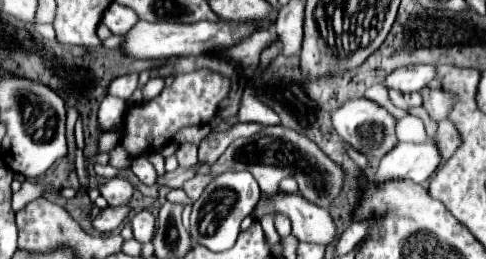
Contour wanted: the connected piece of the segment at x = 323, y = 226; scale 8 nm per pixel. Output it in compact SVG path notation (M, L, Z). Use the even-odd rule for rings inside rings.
M277 191L273 195L261 195L253 217L261 219L269 213L285 213L291 219L293 235L299 241L313 241L313 243L331 243L335 237L335 225L327 209L313 205L299 193L283 193Z

